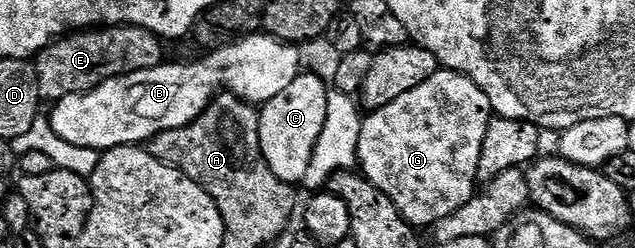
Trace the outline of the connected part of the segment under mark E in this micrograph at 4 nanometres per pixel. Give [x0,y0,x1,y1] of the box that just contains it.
[33,25,164,101]

